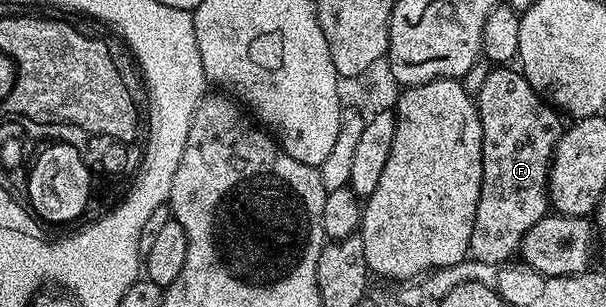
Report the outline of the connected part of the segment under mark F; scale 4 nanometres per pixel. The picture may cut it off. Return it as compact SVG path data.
M495 66L488 71L485 82L477 89L477 107L483 135L483 169L469 256L472 261L498 266L508 263L514 257L511 255L520 251L527 231L548 215L551 161L555 159L555 143L563 136L565 124L559 121L560 113L535 92L522 72L511 66Z

